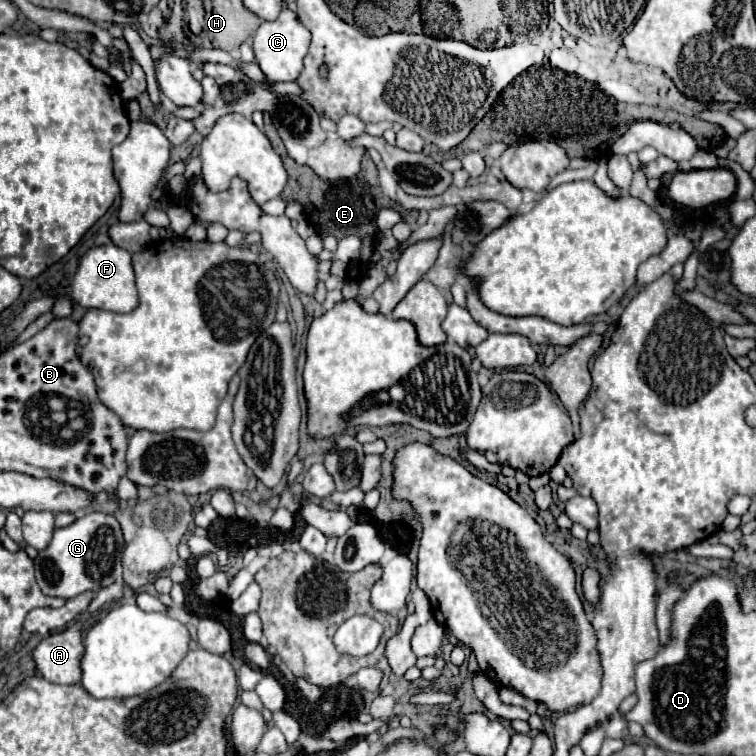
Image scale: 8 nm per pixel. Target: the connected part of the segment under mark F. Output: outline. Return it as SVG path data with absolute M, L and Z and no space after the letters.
M100 245L88 249L78 263L76 275L72 279L72 297L84 309L106 309L114 313L128 313L138 305L138 291L134 285L132 257L126 249L116 245Z

